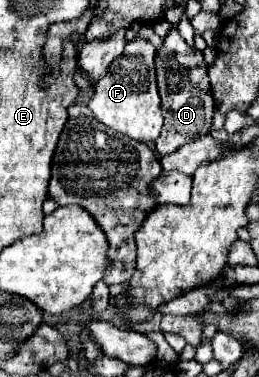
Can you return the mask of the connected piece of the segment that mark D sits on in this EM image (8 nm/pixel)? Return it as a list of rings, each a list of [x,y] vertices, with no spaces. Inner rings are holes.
[[[172,27],[168,31],[162,47],[158,47],[156,51],[156,77],[158,77],[158,93],[162,99],[164,125],[160,137],[154,141],[154,149],[160,155],[168,155],[174,153],[184,143],[190,143],[210,133],[214,115],[214,99],[210,93],[204,53],[196,47],[190,47],[180,35],[178,27]]]

